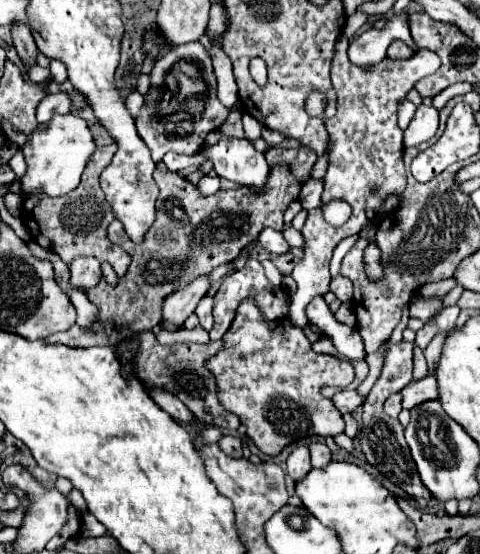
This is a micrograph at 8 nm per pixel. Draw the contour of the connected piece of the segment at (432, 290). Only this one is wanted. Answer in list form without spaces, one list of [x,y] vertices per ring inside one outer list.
[[[444,279],[444,281],[438,281],[438,283],[428,283],[420,291],[422,291],[424,297],[444,297],[454,285],[456,285],[454,279]]]

